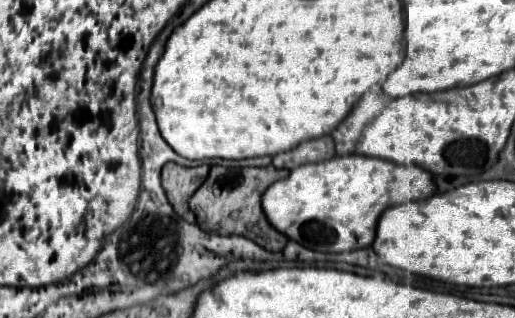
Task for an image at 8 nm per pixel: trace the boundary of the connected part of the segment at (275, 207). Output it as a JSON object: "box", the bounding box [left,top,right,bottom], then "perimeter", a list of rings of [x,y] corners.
{"box":[261,153,433,253],"perimeter":[[[351,153],[295,167],[285,179],[267,187],[261,205],[269,223],[299,245],[313,251],[343,253],[373,243],[377,219],[387,207],[405,201],[421,201],[433,193],[433,175],[417,165],[407,167]]]}

